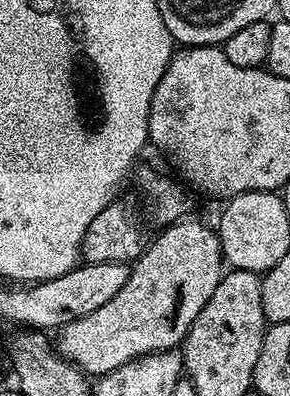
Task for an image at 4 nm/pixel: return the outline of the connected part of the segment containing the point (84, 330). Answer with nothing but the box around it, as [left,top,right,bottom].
[58,216,223,376]

